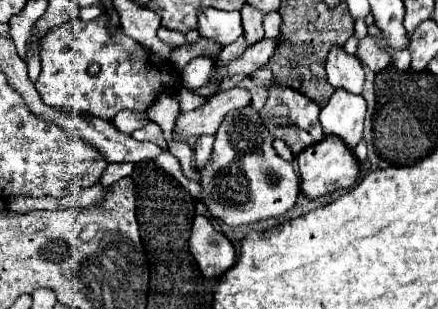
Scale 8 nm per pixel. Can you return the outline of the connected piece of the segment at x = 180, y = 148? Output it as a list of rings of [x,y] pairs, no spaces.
[[[173,135],[167,137],[167,143],[169,143],[169,153],[179,159],[179,163],[181,163],[181,167],[183,167],[183,173],[185,173],[189,179],[195,179],[195,181],[197,181],[197,179],[199,179],[199,177],[197,177],[197,171],[191,167],[191,159],[193,159],[191,147],[189,147],[187,143],[175,141]]]

